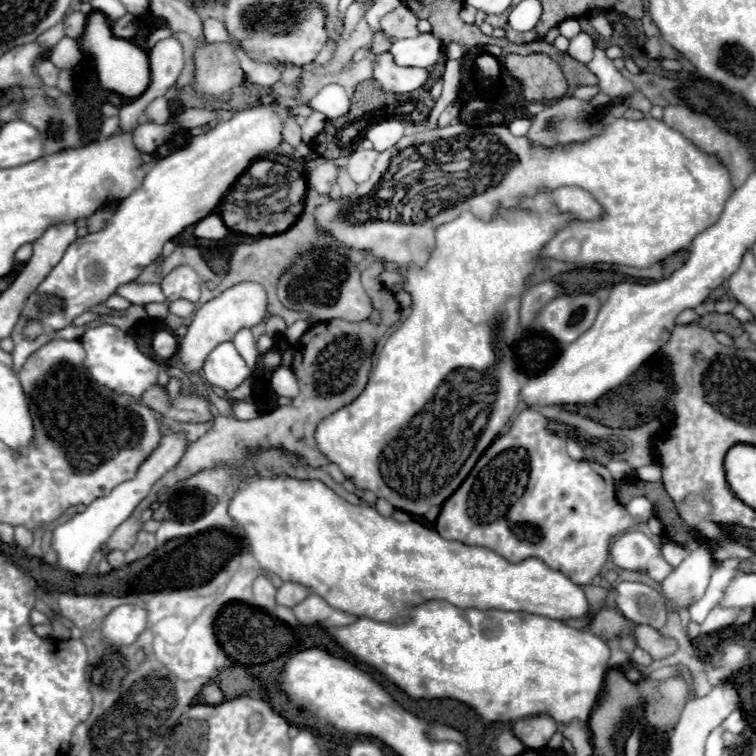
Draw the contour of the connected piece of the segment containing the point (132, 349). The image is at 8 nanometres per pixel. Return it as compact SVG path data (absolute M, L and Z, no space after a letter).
M114 325L90 327L82 335L80 341L86 351L84 367L92 373L94 381L98 381L100 385L104 385L120 395L128 395L134 401L138 401L144 395L144 391L148 391L152 385L156 385L158 369L160 369L158 363L154 359L150 359L148 355L140 353L136 341L122 329L118 329Z

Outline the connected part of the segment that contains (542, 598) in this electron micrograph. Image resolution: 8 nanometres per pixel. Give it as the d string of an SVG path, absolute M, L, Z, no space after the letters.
M250 477L236 491L228 511L236 523L244 525L244 535L236 533L235 536L242 538L242 547L245 539L264 571L276 573L282 581L304 585L312 593L320 595L330 607L356 617L370 617L384 623L404 623L410 619L412 607L434 599L448 601L462 609L524 611L560 621L582 619L590 611L582 585L574 583L564 573L546 567L540 559L530 557L520 563L508 563L492 549L446 541L434 529L428 529L418 521L398 523L392 517L382 517L370 505L352 505L338 497L322 481Z

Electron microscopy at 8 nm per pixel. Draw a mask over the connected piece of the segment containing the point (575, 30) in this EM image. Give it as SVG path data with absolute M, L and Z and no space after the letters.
M568 19L568 21L562 21L562 23L558 25L558 31L560 31L560 35L572 39L572 37L578 35L582 29L580 29L580 25L578 25L576 19Z

